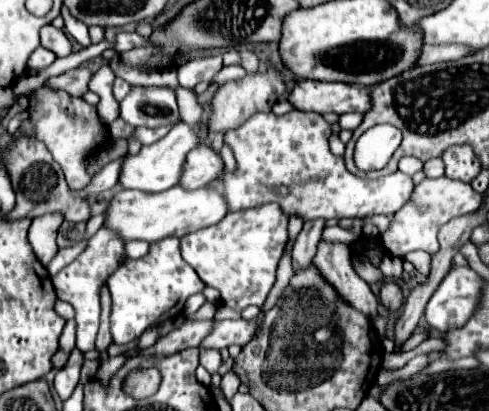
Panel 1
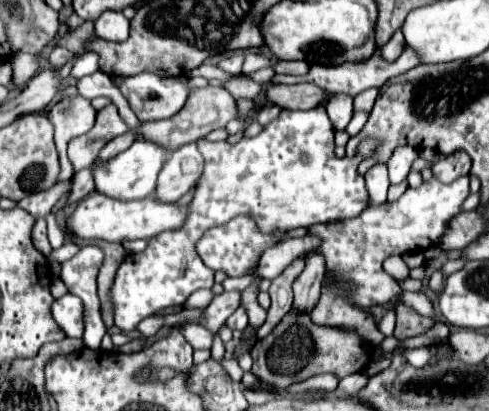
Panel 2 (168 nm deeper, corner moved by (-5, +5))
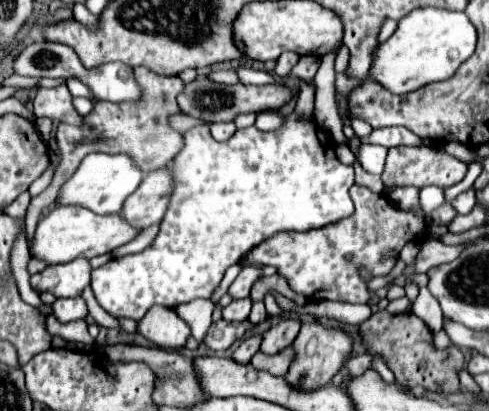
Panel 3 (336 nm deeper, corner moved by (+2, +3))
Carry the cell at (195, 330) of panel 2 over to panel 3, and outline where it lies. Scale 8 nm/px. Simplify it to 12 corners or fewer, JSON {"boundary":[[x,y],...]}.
{"boundary":[[152,307],[138,333],[162,347],[184,347],[188,323],[170,307]]}

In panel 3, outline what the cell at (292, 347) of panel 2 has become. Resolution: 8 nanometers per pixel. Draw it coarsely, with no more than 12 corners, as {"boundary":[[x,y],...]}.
{"boundary":[[294,347],[268,355],[258,351],[252,357],[256,369],[284,377],[296,353]]}

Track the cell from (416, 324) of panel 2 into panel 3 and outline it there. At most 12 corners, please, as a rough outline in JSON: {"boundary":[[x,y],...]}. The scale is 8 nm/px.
{"boundary":[[372,313],[370,355],[398,385],[460,391],[456,345],[438,349],[414,313]]}

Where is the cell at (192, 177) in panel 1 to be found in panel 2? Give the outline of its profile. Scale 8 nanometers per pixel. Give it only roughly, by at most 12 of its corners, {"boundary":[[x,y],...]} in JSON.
{"boundary":[[195,143],[173,151],[153,197],[175,203],[201,177]]}

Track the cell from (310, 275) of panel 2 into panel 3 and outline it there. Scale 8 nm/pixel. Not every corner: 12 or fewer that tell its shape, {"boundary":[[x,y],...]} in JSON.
{"boundary":[[280,317],[264,333],[260,349],[278,353],[296,339],[302,321]]}

